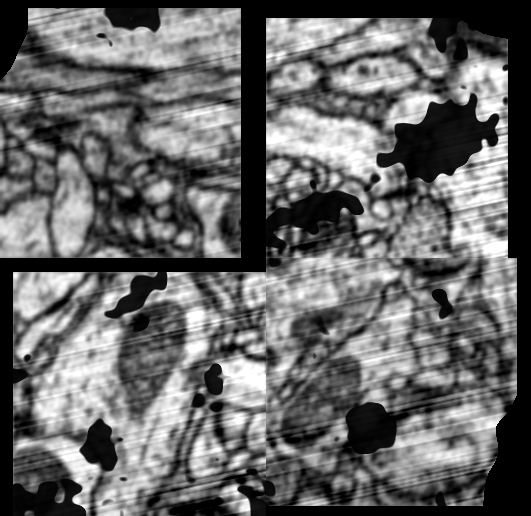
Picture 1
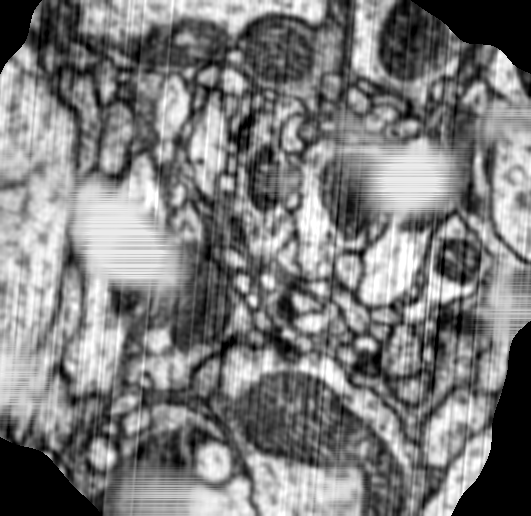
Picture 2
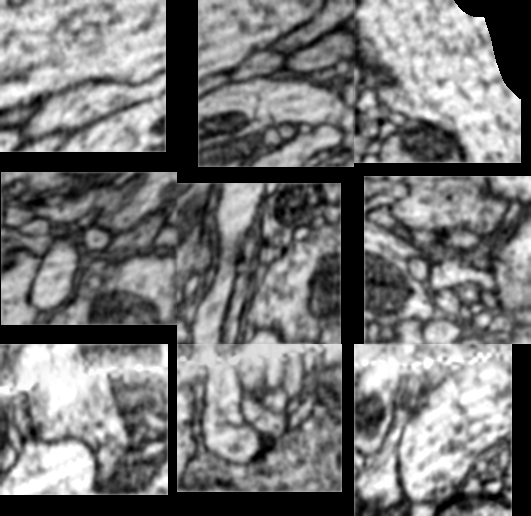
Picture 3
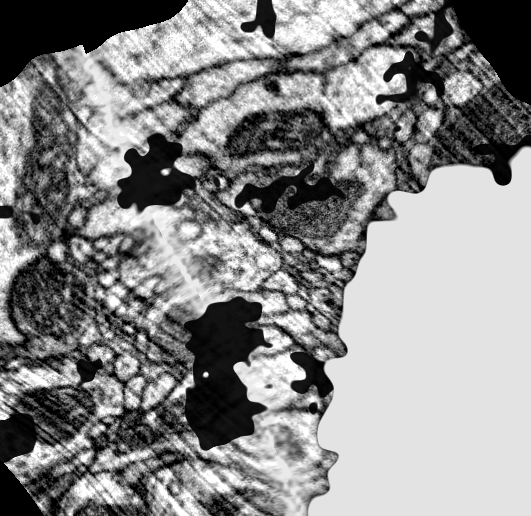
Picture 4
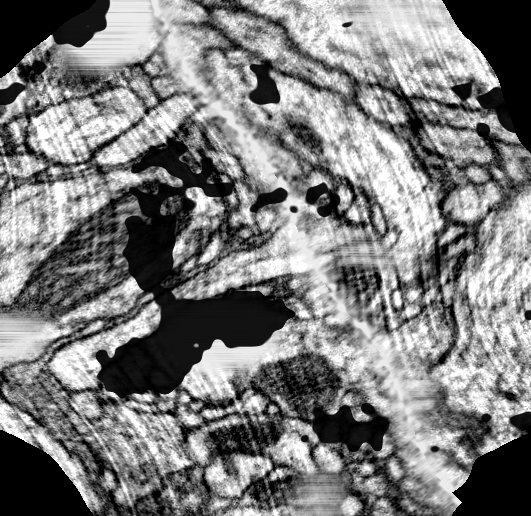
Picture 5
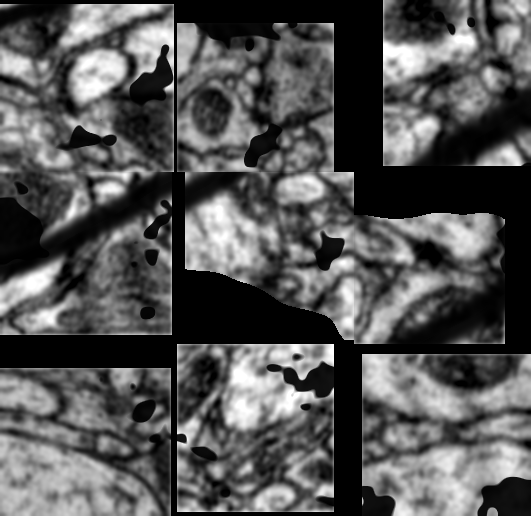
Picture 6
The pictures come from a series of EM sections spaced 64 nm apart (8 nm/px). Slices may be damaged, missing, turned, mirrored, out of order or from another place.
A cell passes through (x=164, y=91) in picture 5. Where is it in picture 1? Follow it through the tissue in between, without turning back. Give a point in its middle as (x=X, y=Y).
(x=44, y=172)

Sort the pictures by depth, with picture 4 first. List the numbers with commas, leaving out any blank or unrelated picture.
4, 2, 6, 3, 5, 1

